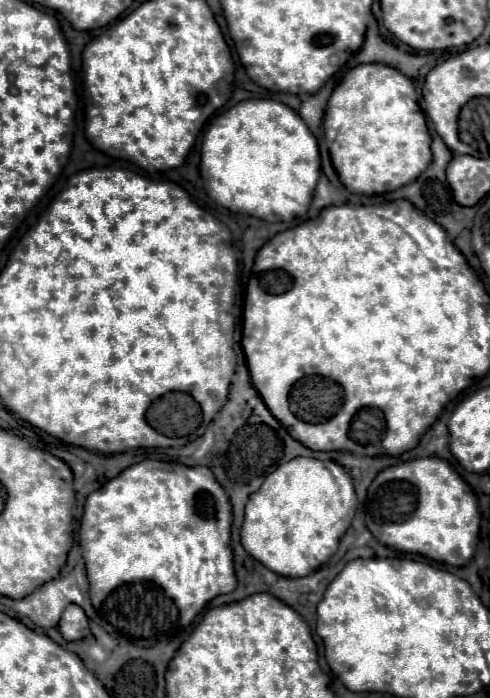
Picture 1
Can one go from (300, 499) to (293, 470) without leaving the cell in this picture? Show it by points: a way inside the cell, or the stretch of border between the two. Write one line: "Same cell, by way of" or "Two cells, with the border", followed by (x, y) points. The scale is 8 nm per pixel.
Same cell, by way of (300, 483)

